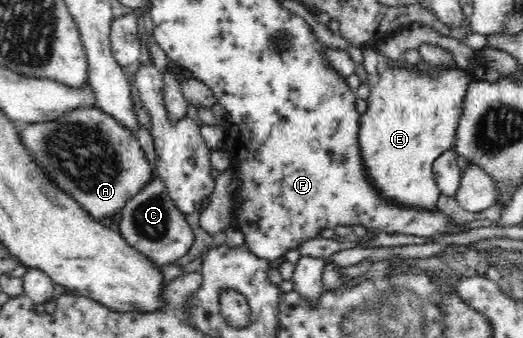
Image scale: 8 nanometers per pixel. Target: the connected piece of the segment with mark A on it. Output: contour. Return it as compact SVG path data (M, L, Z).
M75 107L53 121L16 124L21 144L49 181L99 221L119 213L151 177L139 140L97 107Z

